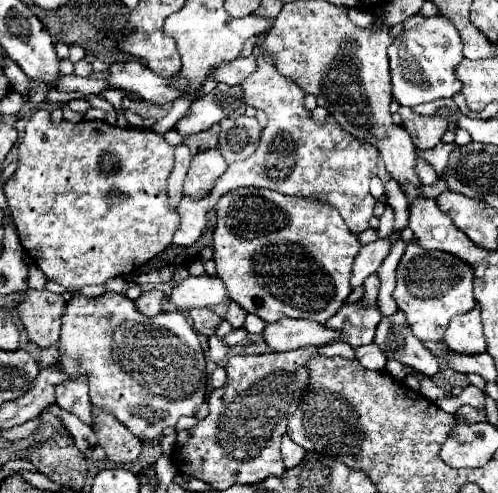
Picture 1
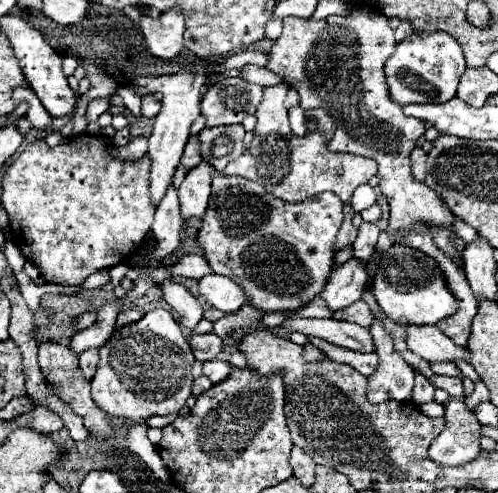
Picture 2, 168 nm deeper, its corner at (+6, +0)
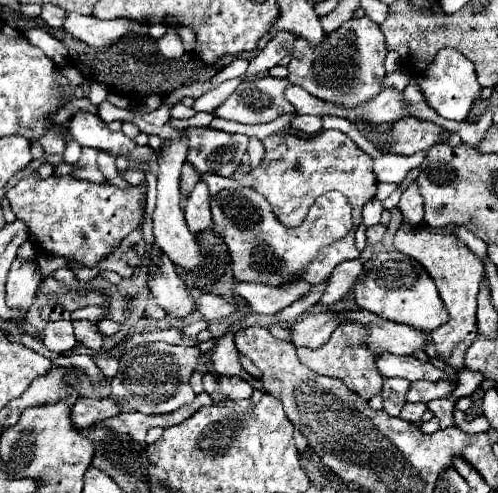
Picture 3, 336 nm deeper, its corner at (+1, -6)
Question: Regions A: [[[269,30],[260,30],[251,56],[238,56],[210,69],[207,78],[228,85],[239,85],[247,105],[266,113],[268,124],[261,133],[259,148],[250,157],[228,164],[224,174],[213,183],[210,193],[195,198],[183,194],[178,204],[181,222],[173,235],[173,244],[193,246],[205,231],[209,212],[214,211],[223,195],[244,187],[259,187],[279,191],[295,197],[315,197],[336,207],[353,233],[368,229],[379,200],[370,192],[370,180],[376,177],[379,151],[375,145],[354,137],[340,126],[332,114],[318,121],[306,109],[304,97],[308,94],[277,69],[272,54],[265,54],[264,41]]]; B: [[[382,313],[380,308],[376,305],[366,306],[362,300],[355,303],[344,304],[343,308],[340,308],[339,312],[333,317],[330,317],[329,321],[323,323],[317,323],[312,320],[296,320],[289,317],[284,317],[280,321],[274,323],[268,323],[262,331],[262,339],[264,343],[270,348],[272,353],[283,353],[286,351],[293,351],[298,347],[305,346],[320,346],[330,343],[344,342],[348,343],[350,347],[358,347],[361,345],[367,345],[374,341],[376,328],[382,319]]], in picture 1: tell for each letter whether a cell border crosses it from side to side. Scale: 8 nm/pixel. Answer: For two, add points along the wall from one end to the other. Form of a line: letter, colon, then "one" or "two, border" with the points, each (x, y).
A: two, border (252, 55), (255, 60), (255, 68), (239, 84)
B: two, border (325, 324), (326, 327), (336, 333), (335, 338), (330, 342)

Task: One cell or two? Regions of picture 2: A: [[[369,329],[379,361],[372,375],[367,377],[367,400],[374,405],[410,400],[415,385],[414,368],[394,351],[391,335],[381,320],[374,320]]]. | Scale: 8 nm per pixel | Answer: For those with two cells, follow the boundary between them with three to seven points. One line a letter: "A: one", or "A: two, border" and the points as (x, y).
A: one

